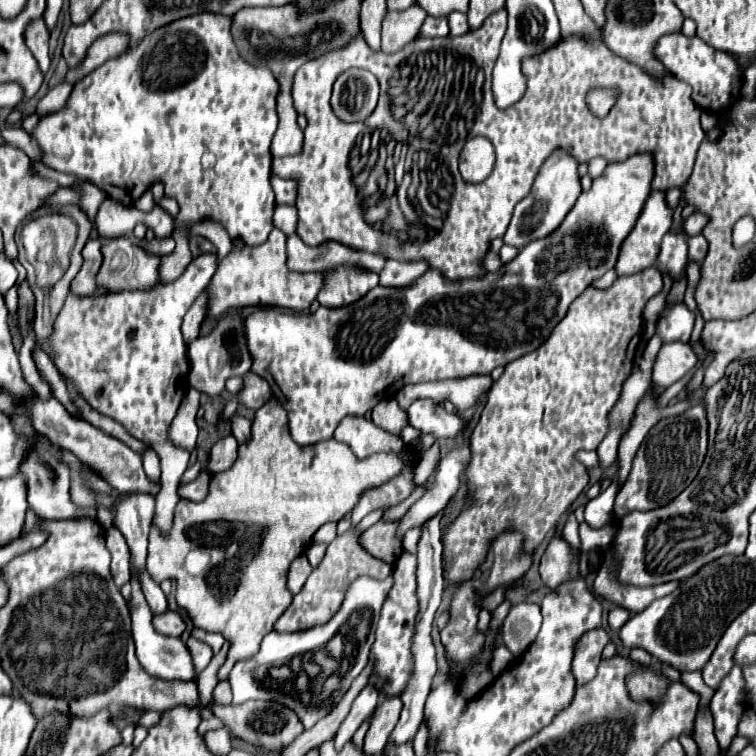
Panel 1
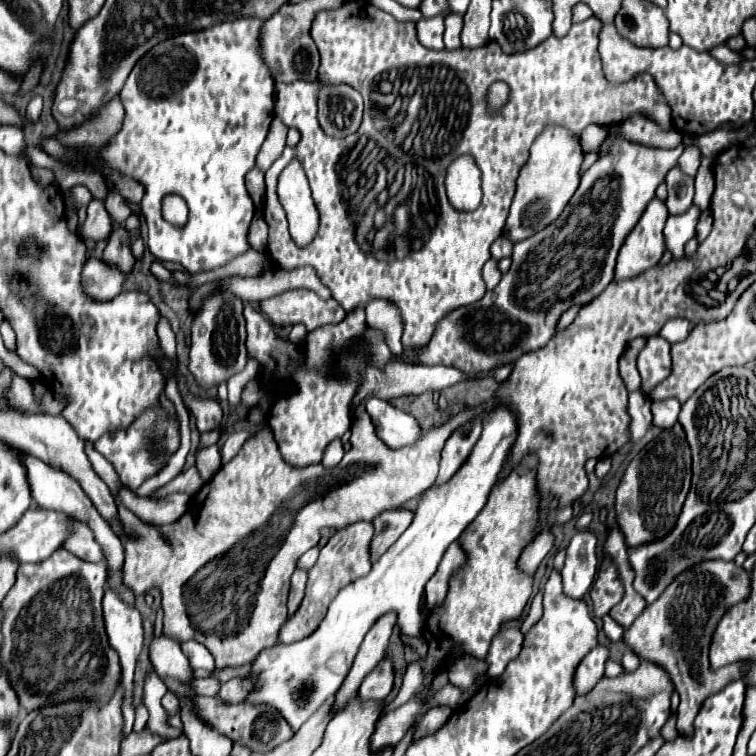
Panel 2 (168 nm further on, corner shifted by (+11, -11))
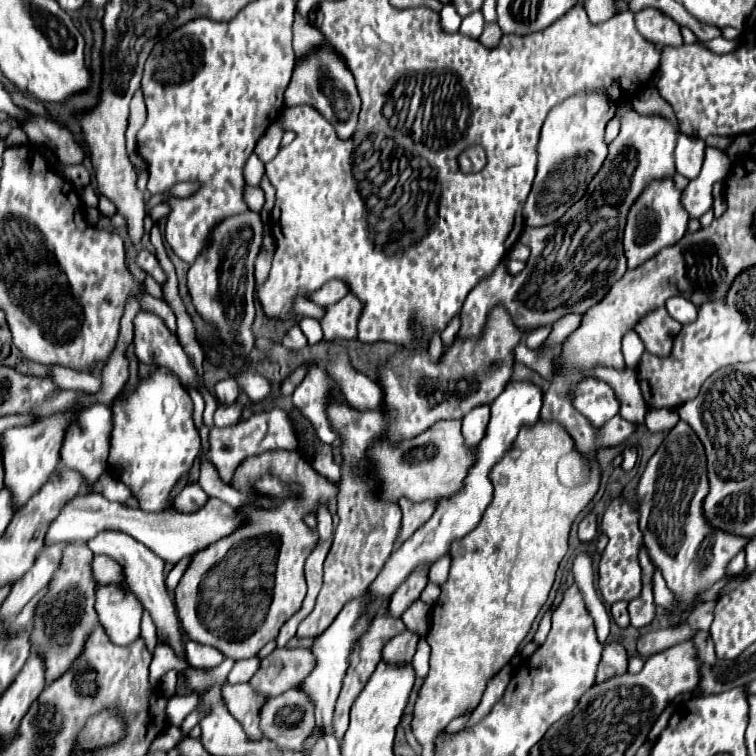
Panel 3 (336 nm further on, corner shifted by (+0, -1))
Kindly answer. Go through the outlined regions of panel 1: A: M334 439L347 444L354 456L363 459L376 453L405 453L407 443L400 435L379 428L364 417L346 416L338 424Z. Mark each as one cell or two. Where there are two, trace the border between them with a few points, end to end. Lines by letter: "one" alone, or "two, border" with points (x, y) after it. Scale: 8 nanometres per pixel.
A: one

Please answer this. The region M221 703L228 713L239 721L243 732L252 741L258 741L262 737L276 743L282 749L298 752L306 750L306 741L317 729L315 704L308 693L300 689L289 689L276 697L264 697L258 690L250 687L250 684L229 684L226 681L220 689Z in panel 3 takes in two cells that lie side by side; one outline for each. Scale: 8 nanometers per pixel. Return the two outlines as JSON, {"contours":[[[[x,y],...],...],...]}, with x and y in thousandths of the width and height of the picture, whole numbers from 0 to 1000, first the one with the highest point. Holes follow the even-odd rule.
{"contours":[[[[299,901],[291,911],[292,930],[302,943],[316,954],[321,968],[333,980],[341,980],[348,974],[344,966],[344,944],[353,931],[354,922],[349,922],[331,905],[303,905]]],[[[382,911],[372,919],[354,923],[344,944],[344,966],[348,974],[365,983],[373,991],[394,995],[405,992],[405,980],[419,964],[417,931],[407,917],[397,911]]]]}

